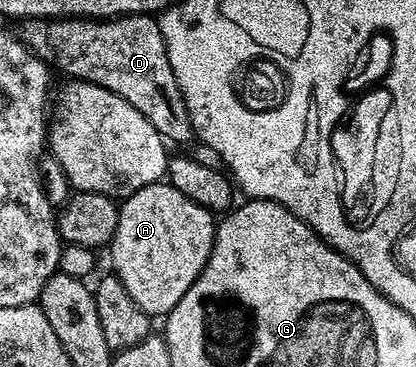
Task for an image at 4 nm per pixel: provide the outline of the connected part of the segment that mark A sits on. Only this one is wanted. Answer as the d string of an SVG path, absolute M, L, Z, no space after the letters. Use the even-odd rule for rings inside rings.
M166 181L137 189L119 207L117 229L109 244L114 274L142 311L152 317L166 316L202 273L215 244L216 226L212 212Z

